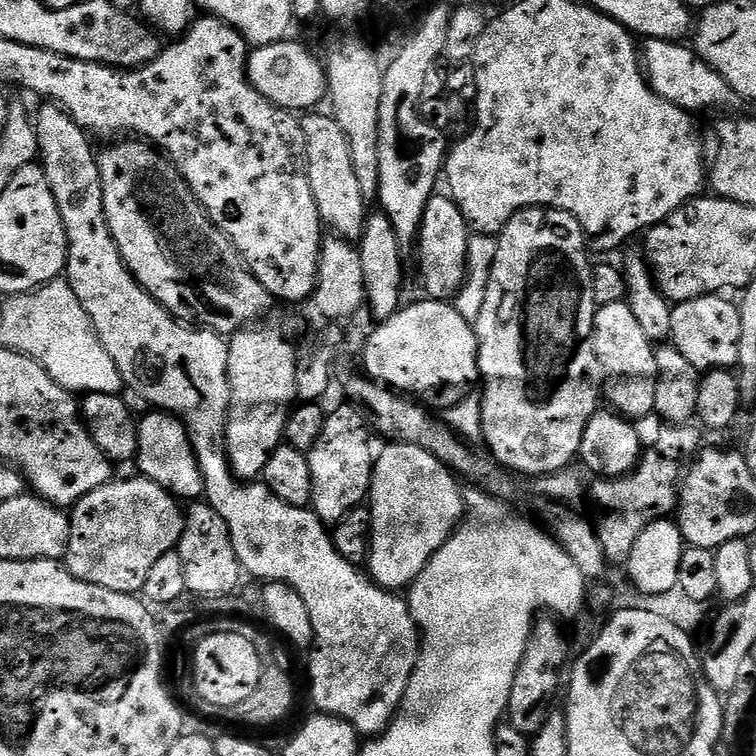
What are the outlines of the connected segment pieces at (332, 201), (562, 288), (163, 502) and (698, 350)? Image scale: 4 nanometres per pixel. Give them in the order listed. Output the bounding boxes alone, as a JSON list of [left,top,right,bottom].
[[300,114,369,241],[474,208,604,478],[62,474,184,593],[670,294,742,374]]

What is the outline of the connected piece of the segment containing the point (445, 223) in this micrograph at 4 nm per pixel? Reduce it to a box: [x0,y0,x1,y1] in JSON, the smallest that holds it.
[418,194,470,301]

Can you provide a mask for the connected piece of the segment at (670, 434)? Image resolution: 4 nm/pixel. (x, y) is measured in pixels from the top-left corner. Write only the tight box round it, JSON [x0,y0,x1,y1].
[591,423,701,565]

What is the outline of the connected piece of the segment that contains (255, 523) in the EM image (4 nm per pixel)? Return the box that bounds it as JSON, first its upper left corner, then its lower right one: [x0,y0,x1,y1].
[34,102,420,738]

